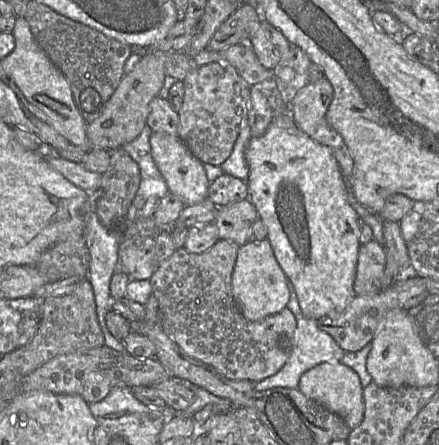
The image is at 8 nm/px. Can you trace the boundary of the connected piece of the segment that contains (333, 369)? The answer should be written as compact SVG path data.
M321 363L303 373L298 389L309 399L324 406L341 417L346 425L355 429L364 417L363 387L358 374L351 368L339 363Z

